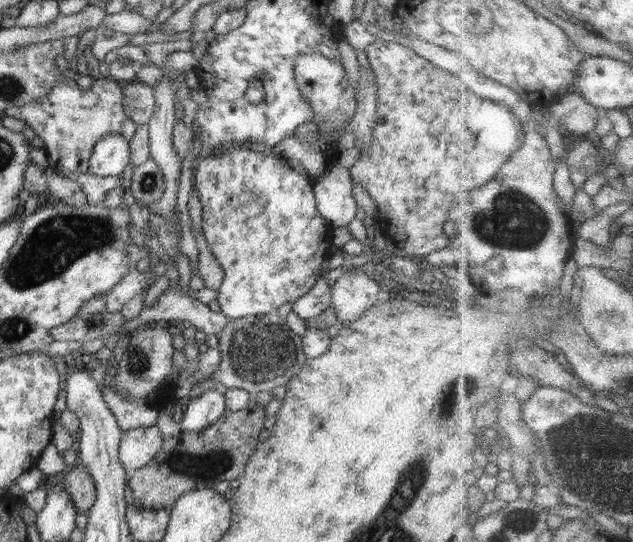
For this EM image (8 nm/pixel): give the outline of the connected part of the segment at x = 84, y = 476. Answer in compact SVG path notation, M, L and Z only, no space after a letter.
M79 462L78 466L69 469L68 472L64 477L64 483L60 485L67 493L70 493L77 513L86 513L92 508L96 500L94 480L92 480L92 476L87 473L81 462Z

